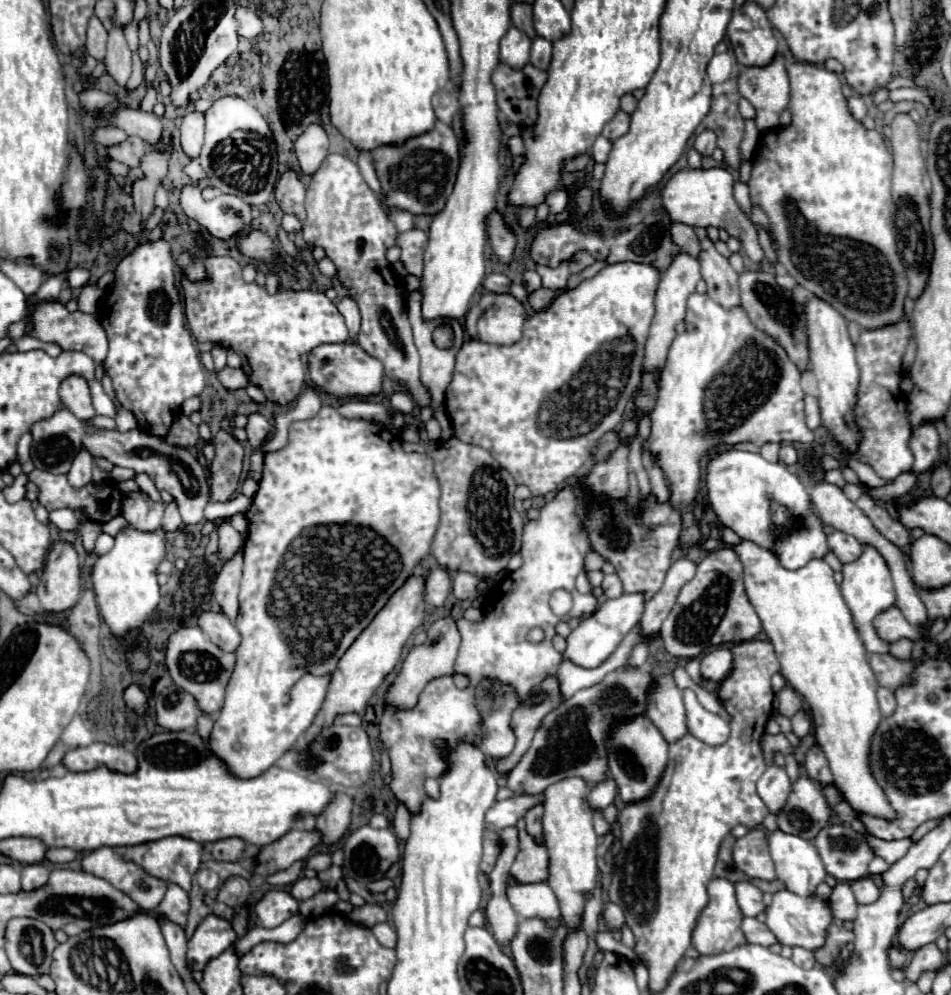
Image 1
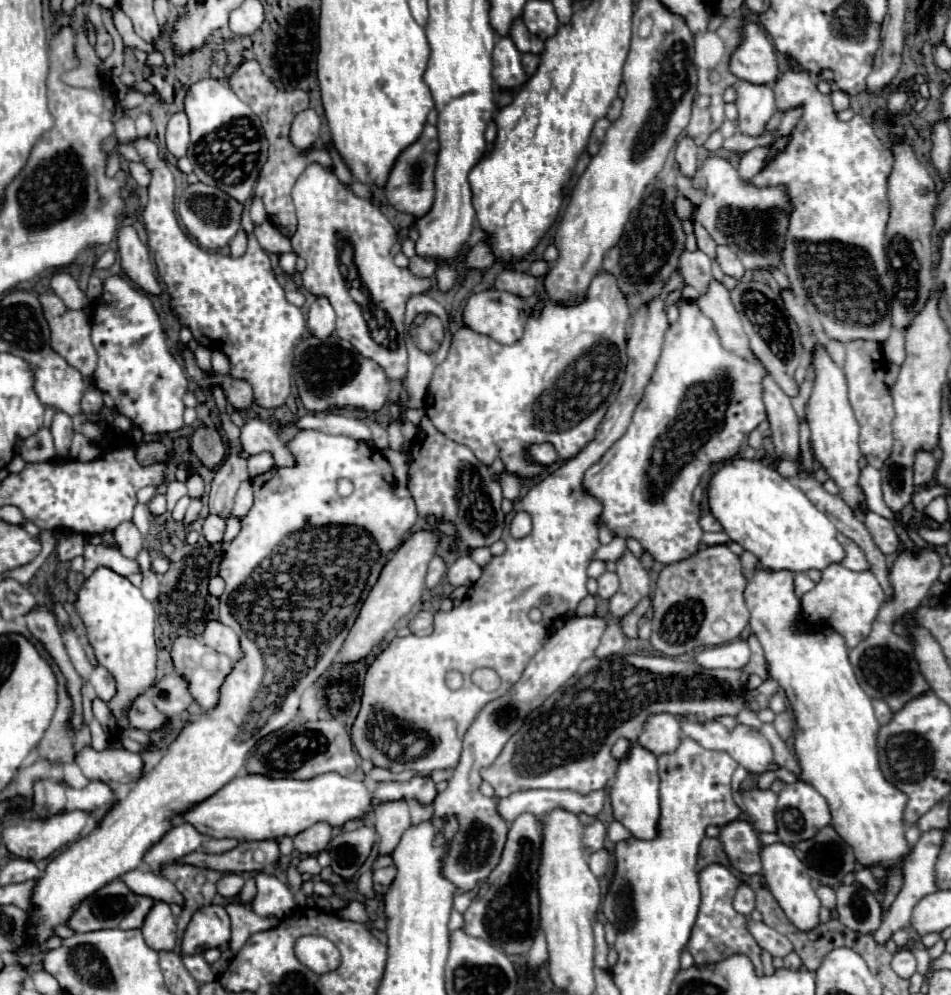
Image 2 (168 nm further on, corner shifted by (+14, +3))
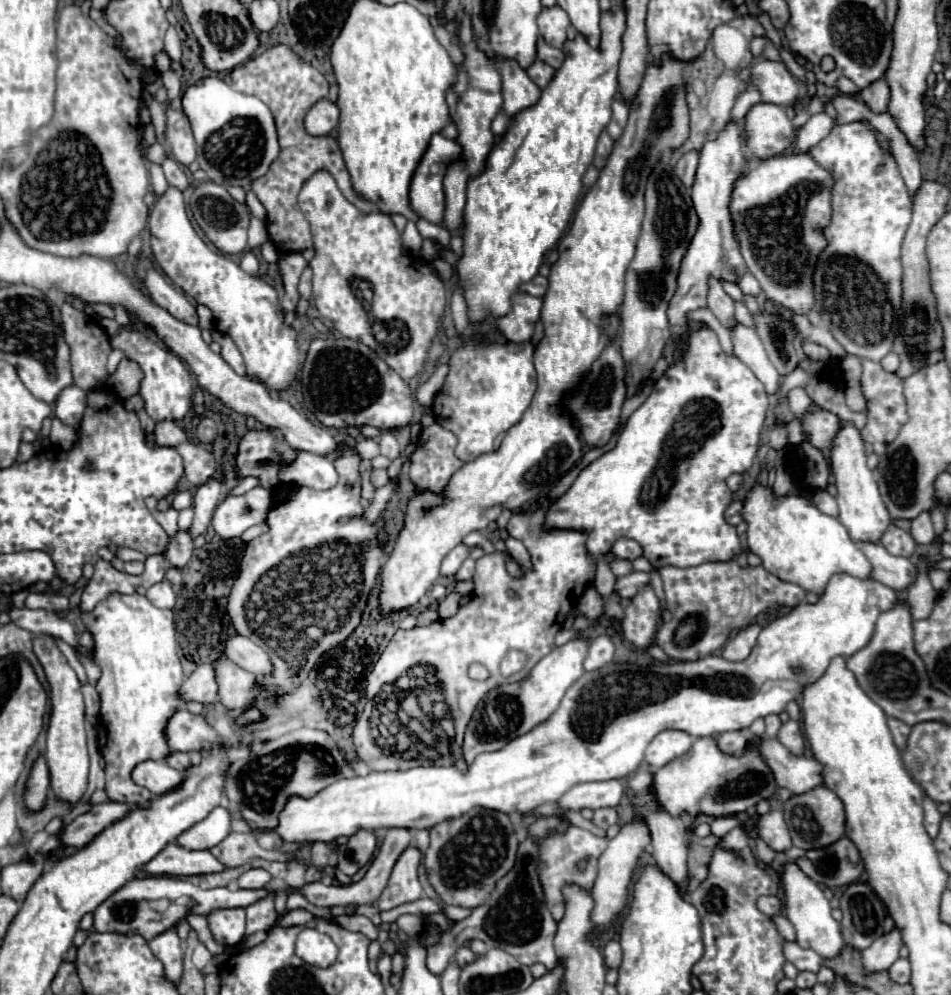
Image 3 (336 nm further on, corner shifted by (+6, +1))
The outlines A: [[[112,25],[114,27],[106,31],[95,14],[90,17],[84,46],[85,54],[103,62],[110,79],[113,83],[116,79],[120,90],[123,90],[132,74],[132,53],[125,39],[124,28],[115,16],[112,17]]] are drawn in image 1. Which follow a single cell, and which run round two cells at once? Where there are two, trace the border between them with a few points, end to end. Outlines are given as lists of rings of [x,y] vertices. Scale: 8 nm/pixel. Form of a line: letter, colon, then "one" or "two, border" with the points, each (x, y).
A: two, border (107, 31), (105, 47), (104, 62)

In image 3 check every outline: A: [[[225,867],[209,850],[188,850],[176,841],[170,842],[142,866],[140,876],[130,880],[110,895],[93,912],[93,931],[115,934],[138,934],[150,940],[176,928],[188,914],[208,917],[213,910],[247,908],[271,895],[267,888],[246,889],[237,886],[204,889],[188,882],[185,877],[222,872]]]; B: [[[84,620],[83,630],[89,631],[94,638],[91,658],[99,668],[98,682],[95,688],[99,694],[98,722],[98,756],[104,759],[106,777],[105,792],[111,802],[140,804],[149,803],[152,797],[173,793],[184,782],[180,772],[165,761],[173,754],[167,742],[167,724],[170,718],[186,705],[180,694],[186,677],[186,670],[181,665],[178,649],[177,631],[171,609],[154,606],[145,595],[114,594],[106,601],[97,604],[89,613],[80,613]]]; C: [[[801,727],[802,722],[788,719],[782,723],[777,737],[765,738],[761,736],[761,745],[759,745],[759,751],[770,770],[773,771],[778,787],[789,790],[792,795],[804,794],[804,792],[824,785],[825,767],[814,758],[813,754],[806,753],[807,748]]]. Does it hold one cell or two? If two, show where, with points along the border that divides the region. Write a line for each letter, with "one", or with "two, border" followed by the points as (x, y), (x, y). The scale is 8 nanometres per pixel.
A: two, border (142, 875), (174, 875), (183, 878)
B: two, border (164, 761), (142, 761), (132, 771), (132, 778), (139, 785), (145, 787), (153, 796)
C: two, border (777, 737), (791, 753), (806, 753)

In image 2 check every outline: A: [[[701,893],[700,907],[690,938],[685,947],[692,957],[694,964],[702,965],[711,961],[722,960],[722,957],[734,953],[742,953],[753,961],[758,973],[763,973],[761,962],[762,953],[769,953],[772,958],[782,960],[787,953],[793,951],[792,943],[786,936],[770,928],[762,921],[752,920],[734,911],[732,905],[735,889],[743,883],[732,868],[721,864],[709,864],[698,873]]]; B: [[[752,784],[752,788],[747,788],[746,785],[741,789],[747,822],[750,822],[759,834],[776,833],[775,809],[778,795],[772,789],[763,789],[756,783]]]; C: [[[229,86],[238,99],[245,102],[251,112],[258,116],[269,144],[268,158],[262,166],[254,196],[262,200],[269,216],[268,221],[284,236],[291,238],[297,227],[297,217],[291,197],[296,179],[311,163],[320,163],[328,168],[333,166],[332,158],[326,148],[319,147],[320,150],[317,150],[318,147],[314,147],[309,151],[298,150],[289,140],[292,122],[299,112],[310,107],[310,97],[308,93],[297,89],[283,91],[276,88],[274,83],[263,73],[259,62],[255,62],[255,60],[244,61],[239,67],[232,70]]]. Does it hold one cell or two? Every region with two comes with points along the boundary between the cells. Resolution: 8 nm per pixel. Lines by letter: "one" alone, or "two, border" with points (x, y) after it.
A: two, border (747, 917), (745, 921), (746, 930), (763, 952)
B: one
C: one

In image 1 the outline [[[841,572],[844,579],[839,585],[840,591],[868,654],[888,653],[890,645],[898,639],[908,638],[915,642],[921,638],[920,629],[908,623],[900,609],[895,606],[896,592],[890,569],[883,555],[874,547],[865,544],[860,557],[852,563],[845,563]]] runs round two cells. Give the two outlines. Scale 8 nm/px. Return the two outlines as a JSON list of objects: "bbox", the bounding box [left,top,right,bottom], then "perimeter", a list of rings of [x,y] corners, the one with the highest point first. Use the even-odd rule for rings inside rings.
[{"bbox":[840,544,896,654],"perimeter":[[[868,544],[864,545],[858,559],[852,563],[845,563],[841,569],[843,578],[840,586],[840,591],[844,602],[848,605],[853,617],[854,626],[858,630],[860,639],[864,643],[864,648],[868,654],[883,654],[888,653],[890,643],[881,639],[876,628],[874,628],[874,620],[877,615],[895,606],[896,592],[893,587],[893,580],[888,569],[888,564],[884,561],[883,555],[880,555],[874,547]]]},{"bbox":[874,606,921,644],"perimeter":[[[896,606],[890,607],[887,611],[880,613],[874,620],[874,628],[881,639],[892,644],[898,639],[908,638],[915,642],[921,638],[920,629],[913,627],[900,609]]]}]

